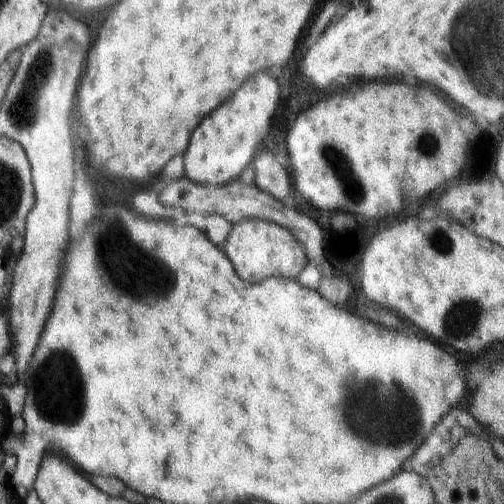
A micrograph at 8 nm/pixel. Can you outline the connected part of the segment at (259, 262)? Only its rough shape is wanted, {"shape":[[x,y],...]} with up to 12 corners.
{"shape":[[276,223],[233,224],[226,256],[250,284],[295,279],[302,243]]}

